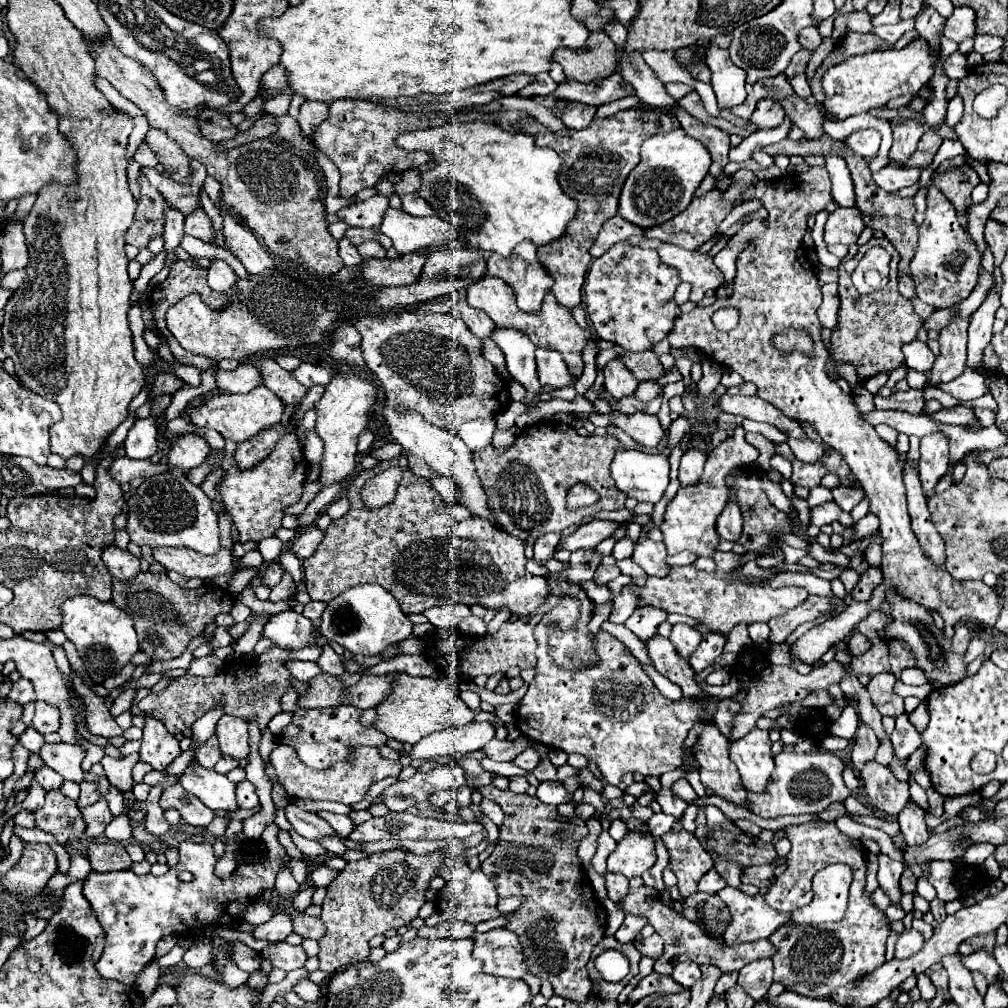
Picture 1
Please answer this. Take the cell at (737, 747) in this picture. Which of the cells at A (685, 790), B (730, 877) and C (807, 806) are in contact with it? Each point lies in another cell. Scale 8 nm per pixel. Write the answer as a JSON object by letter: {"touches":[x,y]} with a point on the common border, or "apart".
{"A":"apart","B":"apart","C":{"touches":[768,780]}}

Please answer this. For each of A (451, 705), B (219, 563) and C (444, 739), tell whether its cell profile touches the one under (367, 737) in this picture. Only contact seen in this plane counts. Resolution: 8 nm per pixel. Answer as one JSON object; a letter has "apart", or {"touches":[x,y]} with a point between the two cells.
{"A":{"touches":[381,730]},"B":"apart","C":"apart"}

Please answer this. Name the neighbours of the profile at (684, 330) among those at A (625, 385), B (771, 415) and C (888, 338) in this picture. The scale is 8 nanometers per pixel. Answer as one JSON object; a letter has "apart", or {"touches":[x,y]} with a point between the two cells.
{"A":"apart","B":{"touches":[779,408]},"C":{"touches":[826,365]}}

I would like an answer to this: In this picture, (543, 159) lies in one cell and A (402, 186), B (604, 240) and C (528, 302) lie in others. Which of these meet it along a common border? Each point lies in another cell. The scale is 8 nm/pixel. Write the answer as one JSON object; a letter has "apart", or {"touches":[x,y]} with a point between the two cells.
{"A":{"touches":[420,181]},"B":"apart","C":{"touches":[514,249]}}

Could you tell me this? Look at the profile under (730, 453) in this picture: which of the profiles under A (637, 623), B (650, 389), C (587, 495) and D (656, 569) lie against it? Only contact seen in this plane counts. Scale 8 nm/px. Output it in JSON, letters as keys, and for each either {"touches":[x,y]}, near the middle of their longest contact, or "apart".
{"A":"apart","B":"apart","C":"apart","D":{"touches":[665,548]}}

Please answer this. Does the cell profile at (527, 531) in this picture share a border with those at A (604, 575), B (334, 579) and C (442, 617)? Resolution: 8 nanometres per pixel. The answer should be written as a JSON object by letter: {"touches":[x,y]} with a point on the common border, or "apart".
{"A":"apart","B":{"touches":[509,533]},"C":"apart"}

